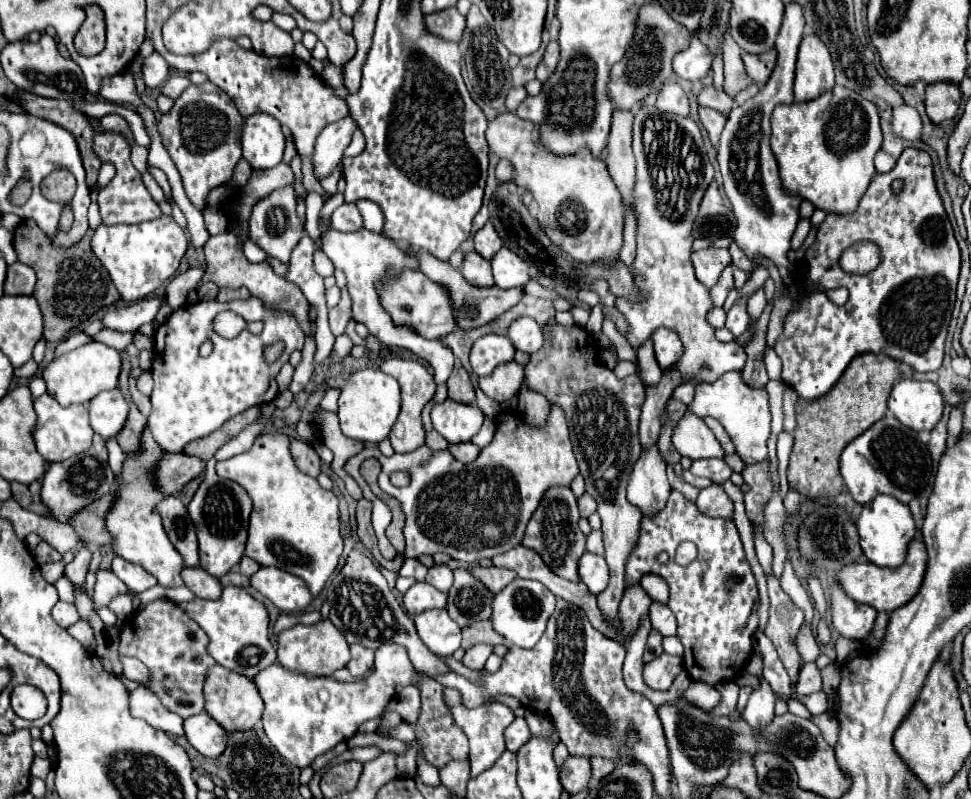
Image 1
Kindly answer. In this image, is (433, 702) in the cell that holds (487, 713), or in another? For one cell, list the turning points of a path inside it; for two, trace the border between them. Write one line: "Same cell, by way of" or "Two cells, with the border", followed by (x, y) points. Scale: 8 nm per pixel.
Two cells, with the border (445, 688), (443, 692), (445, 704), (452, 714), (456, 725), (464, 730), (465, 736), (469, 739), (469, 759)

